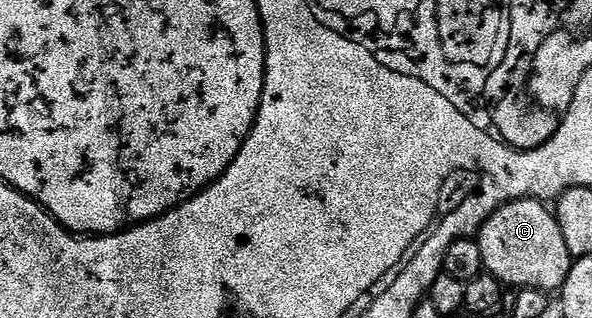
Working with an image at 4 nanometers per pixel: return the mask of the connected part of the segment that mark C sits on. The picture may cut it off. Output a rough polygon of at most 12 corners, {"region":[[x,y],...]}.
{"region":[[540,198],[500,206],[476,240],[502,287],[557,292],[575,259]]}

